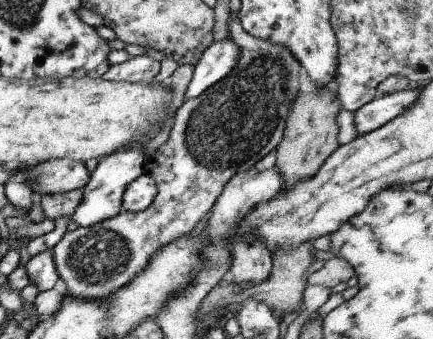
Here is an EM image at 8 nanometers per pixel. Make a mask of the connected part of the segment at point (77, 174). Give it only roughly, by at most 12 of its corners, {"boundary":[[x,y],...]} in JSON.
{"boundary":[[66,158],[22,164],[16,173],[32,193],[83,188],[83,163]]}

